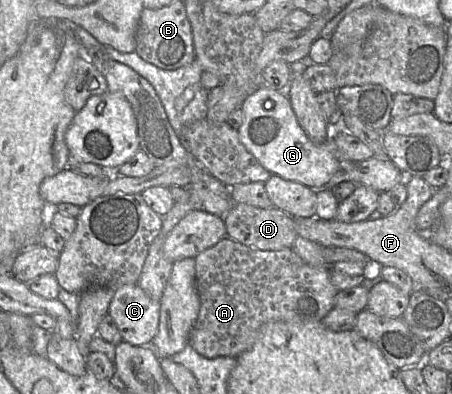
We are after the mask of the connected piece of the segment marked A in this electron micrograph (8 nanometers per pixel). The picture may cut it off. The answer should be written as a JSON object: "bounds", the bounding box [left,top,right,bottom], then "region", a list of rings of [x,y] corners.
{"bounds":[189,237,338,358],"region":[[[225,237],[197,255],[195,261],[200,309],[190,331],[189,344],[205,358],[237,358],[251,348],[264,324],[273,321],[320,322],[334,308],[338,291],[331,283],[330,267],[310,266],[292,249],[262,251]]]}

